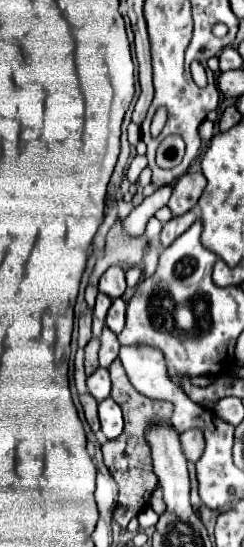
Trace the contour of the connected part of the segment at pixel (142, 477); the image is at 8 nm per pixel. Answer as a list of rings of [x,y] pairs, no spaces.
[[[116,359],[112,365],[110,365],[110,377],[112,377],[112,399],[120,405],[122,413],[124,413],[124,431],[120,437],[112,439],[112,441],[106,441],[102,445],[102,453],[104,453],[104,463],[106,467],[110,469],[114,481],[118,483],[120,487],[120,495],[118,495],[118,505],[114,509],[114,521],[126,529],[128,521],[132,517],[136,517],[150,501],[150,495],[152,491],[156,489],[158,485],[158,477],[154,475],[152,471],[152,457],[150,457],[150,449],[148,449],[148,443],[144,439],[144,429],[146,425],[158,415],[162,419],[168,419],[172,417],[172,405],[168,401],[154,401],[154,399],[148,399],[144,395],[140,395],[132,383],[128,381],[126,377],[126,371],[122,369],[122,363]]]

